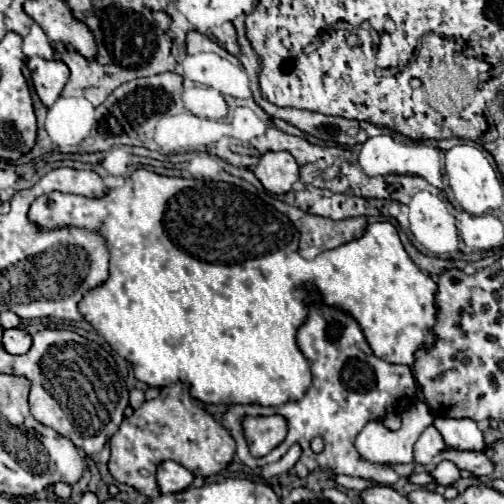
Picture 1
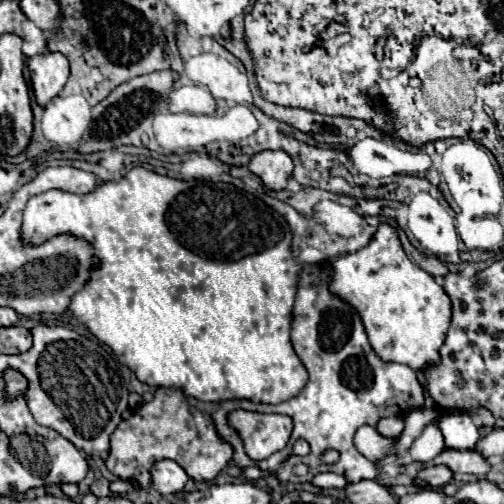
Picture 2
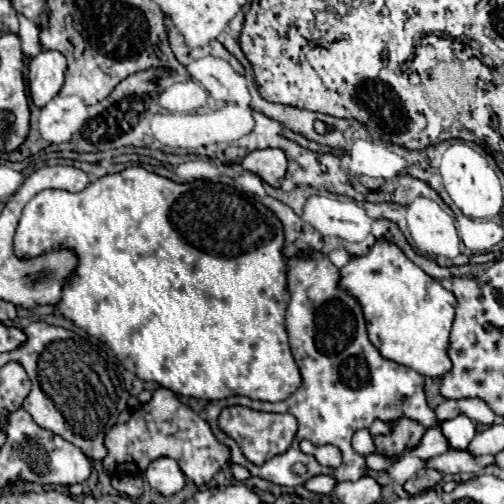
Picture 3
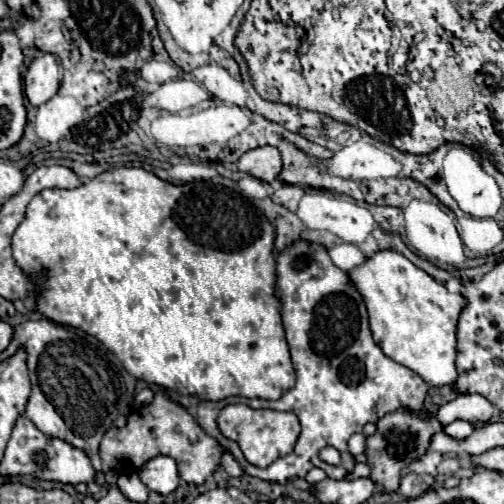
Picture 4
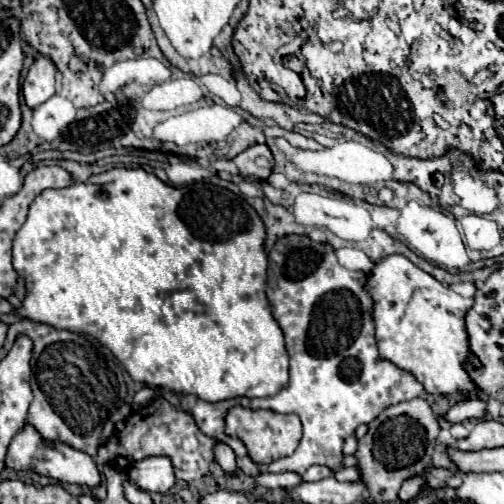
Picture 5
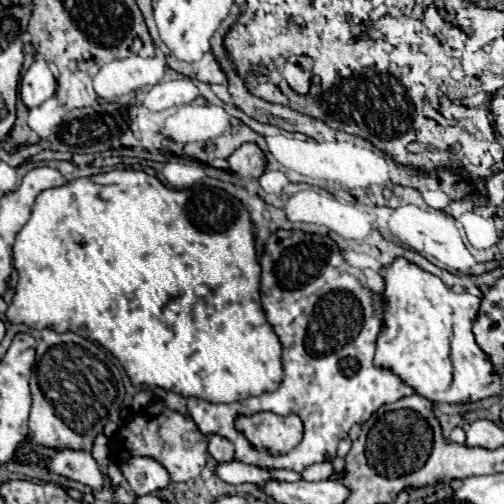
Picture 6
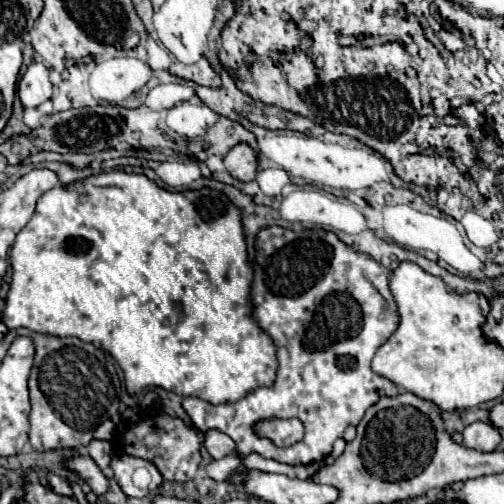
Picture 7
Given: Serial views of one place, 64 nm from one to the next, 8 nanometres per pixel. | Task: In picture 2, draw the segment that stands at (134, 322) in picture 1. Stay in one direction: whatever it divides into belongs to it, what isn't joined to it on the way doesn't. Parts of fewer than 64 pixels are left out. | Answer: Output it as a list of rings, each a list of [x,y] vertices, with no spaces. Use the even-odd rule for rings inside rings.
[[[132,168],[118,182],[100,182],[96,190],[88,194],[48,190],[48,192],[32,196],[24,208],[20,234],[26,246],[40,246],[58,234],[72,234],[76,238],[86,240],[92,246],[94,256],[98,258],[98,264],[92,266],[90,278],[86,280],[84,288],[70,298],[68,310],[98,340],[108,344],[112,352],[118,356],[118,360],[126,364],[140,382],[150,384],[150,386],[170,386],[170,388],[180,390],[184,396],[192,396],[202,402],[222,402],[222,400],[246,398],[252,402],[278,404],[278,402],[294,398],[304,388],[308,374],[290,342],[292,304],[294,304],[296,280],[298,280],[298,274],[302,272],[302,264],[296,262],[296,258],[290,252],[292,234],[290,234],[286,220],[278,212],[268,208],[262,200],[258,200],[254,194],[248,194],[224,182],[218,182],[218,184],[210,182],[208,186],[206,182],[200,182],[200,180],[184,182],[184,180],[160,176],[156,172],[148,172],[146,168]],[[380,224],[378,232],[374,234],[372,242],[352,254],[340,256],[336,258],[332,264],[332,278],[334,278],[334,286],[332,292],[338,294],[340,298],[344,298],[346,302],[350,302],[366,328],[368,340],[374,348],[374,352],[386,360],[386,362],[398,362],[398,364],[406,364],[414,370],[428,370],[430,366],[436,366],[440,362],[440,346],[444,344],[444,336],[448,332],[450,326],[450,318],[452,318],[452,302],[448,298],[448,294],[444,292],[444,288],[440,284],[436,284],[436,280],[432,276],[428,276],[428,272],[424,272],[420,266],[416,266],[402,250],[402,244],[398,240],[398,234],[392,226],[388,224]]]

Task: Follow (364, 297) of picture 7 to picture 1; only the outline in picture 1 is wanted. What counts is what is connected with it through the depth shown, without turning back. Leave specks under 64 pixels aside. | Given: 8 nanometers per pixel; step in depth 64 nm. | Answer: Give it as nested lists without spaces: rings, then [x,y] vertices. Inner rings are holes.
[[[316,288],[306,290],[304,302],[310,308],[308,308],[308,316],[304,324],[296,332],[296,342],[312,370],[312,386],[308,388],[306,396],[296,402],[286,402],[282,406],[232,404],[220,416],[220,424],[224,424],[224,428],[228,428],[228,432],[236,440],[236,456],[242,460],[242,464],[250,468],[278,462],[286,454],[286,450],[294,442],[298,442],[304,450],[294,470],[298,478],[306,478],[308,474],[316,470],[316,466],[320,466],[322,470],[332,470],[336,474],[372,480],[376,484],[393,484],[400,476],[391,467],[362,460],[354,448],[354,438],[370,420],[384,418],[388,412],[398,412],[404,404],[410,404],[414,400],[416,396],[414,374],[408,366],[390,364],[376,356],[368,356],[364,348],[358,344],[358,340],[366,340],[362,330],[356,328],[360,324],[342,308],[326,306]],[[270,414],[282,414],[284,418],[288,418],[288,436],[268,456],[252,458],[243,437],[242,418],[244,416],[270,416]],[[316,436],[324,440],[324,450],[320,454],[312,452],[310,448],[310,442]]]

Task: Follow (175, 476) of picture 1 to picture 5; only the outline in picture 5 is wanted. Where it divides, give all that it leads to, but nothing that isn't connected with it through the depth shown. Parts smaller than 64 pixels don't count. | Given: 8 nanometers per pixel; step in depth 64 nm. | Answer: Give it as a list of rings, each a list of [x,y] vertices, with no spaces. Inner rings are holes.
[[[160,456],[160,458],[148,458],[148,460],[138,460],[136,464],[130,466],[128,470],[128,478],[144,492],[168,492],[176,478],[174,478],[174,470],[168,458]]]

